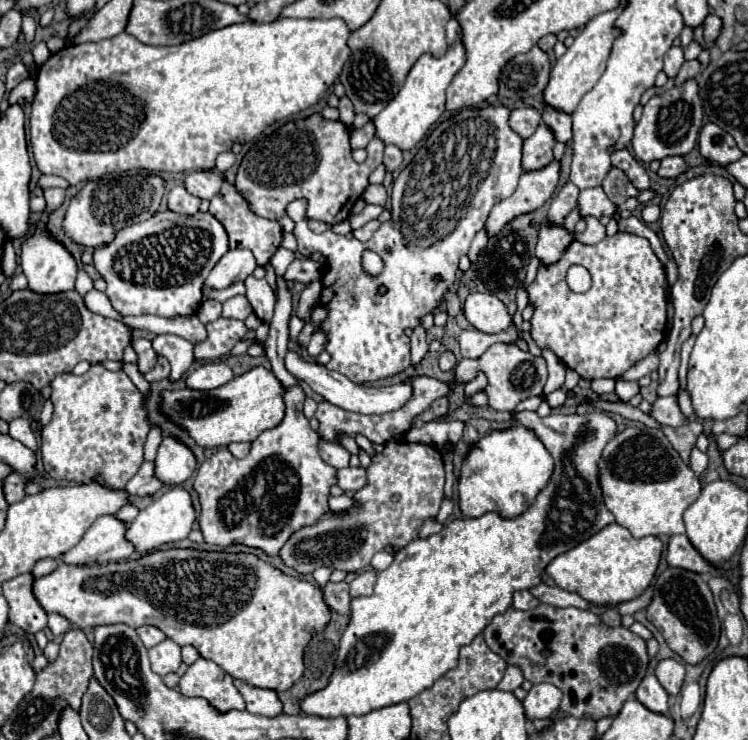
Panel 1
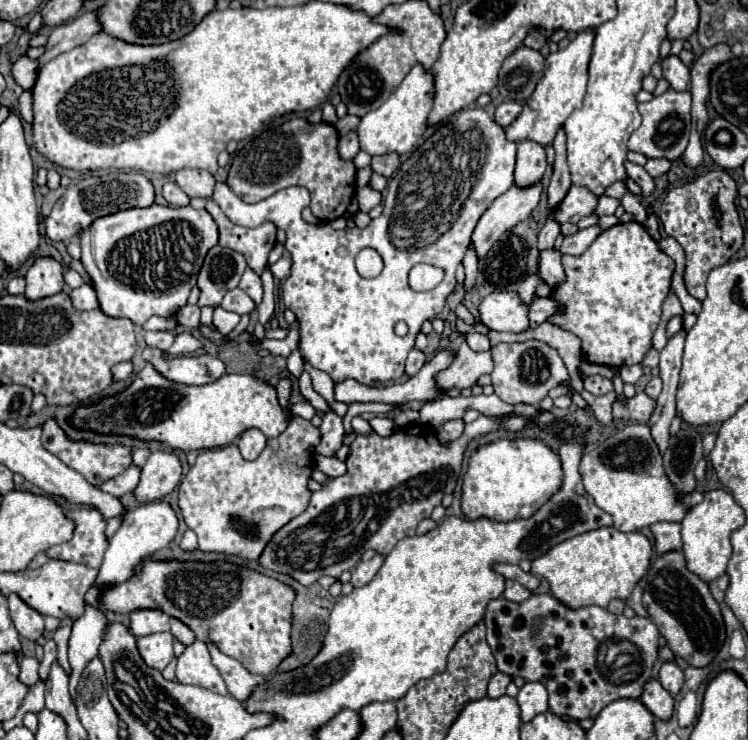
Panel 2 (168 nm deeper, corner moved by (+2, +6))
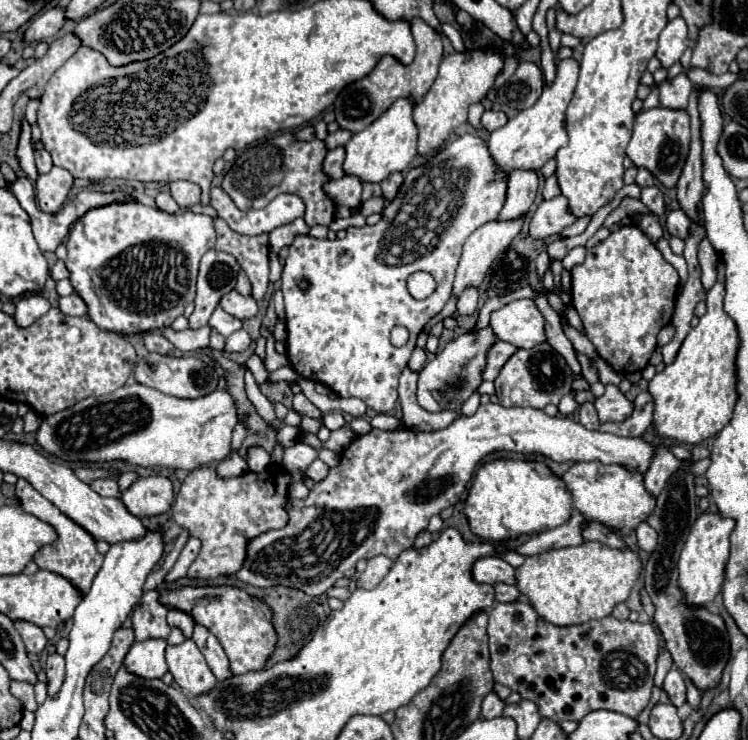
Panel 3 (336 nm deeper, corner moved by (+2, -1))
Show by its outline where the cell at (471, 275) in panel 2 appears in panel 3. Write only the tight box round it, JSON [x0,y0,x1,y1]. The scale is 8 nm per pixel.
[457,289,477,315]

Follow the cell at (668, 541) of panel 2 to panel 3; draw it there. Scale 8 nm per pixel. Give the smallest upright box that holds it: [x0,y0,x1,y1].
[635,521,657,551]

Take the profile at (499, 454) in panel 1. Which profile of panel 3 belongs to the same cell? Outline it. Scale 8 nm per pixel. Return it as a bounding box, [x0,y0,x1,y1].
[465,459,573,543]

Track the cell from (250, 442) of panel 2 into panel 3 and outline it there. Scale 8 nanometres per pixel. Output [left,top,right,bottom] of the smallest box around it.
[247,447,271,473]

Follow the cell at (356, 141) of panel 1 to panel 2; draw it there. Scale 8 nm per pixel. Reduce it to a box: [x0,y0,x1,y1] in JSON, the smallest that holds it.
[339,130,359,160]

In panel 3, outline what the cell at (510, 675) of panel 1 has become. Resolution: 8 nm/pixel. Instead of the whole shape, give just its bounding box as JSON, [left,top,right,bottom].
[481,693,505,719]

